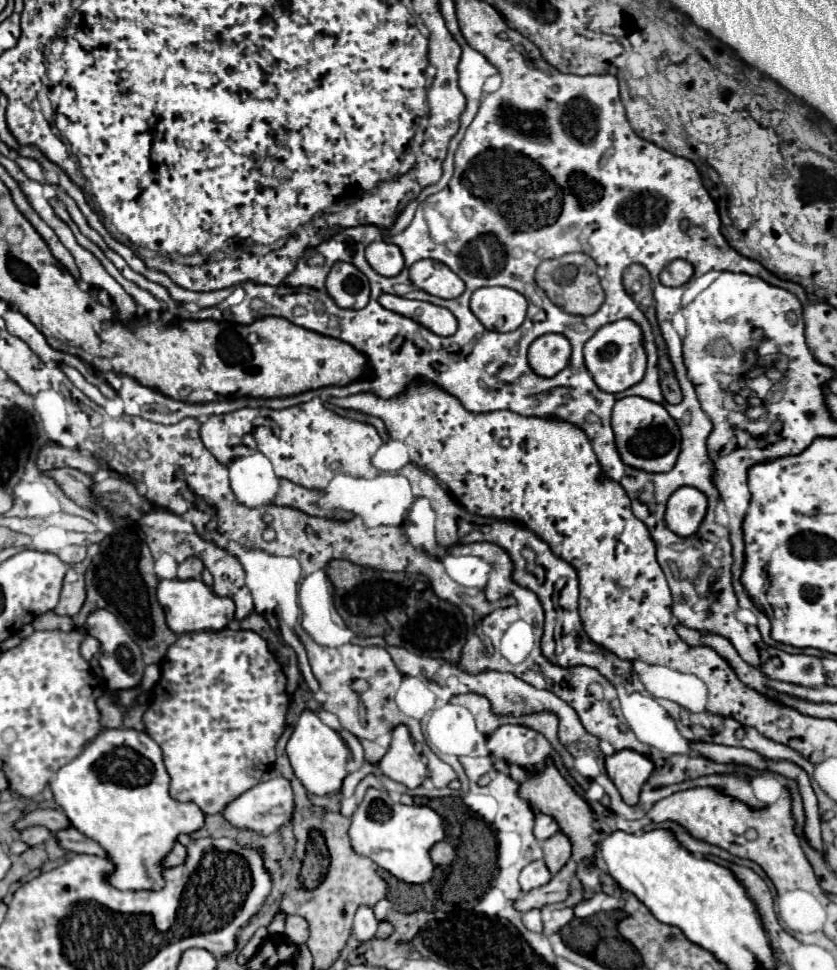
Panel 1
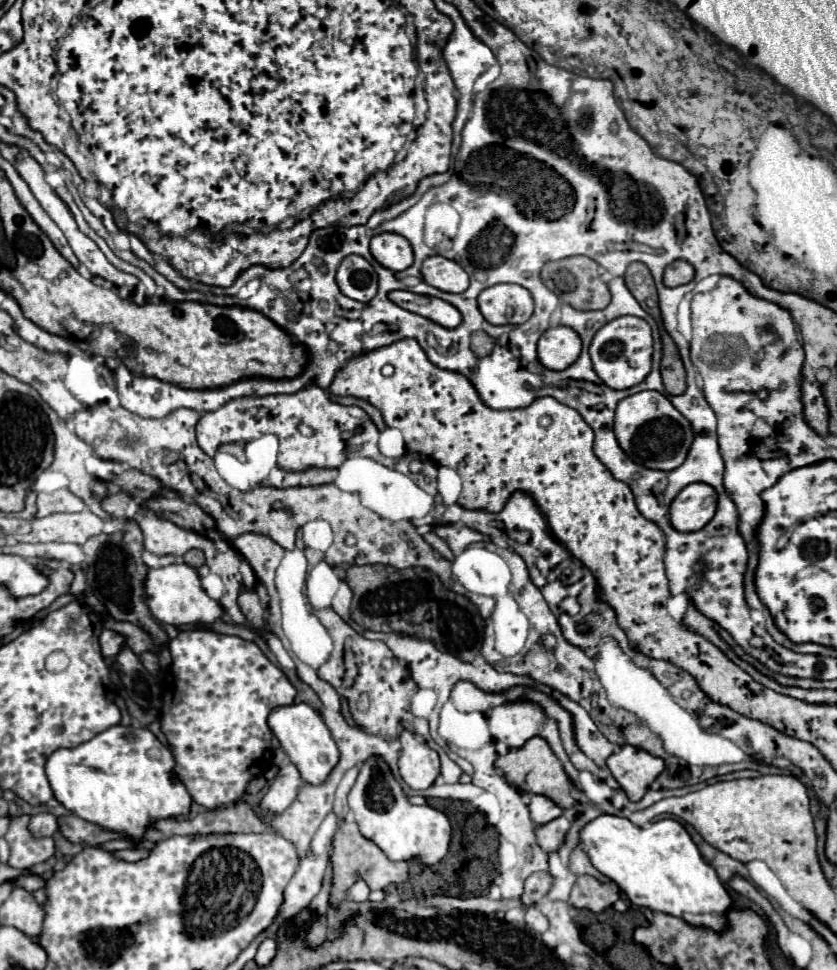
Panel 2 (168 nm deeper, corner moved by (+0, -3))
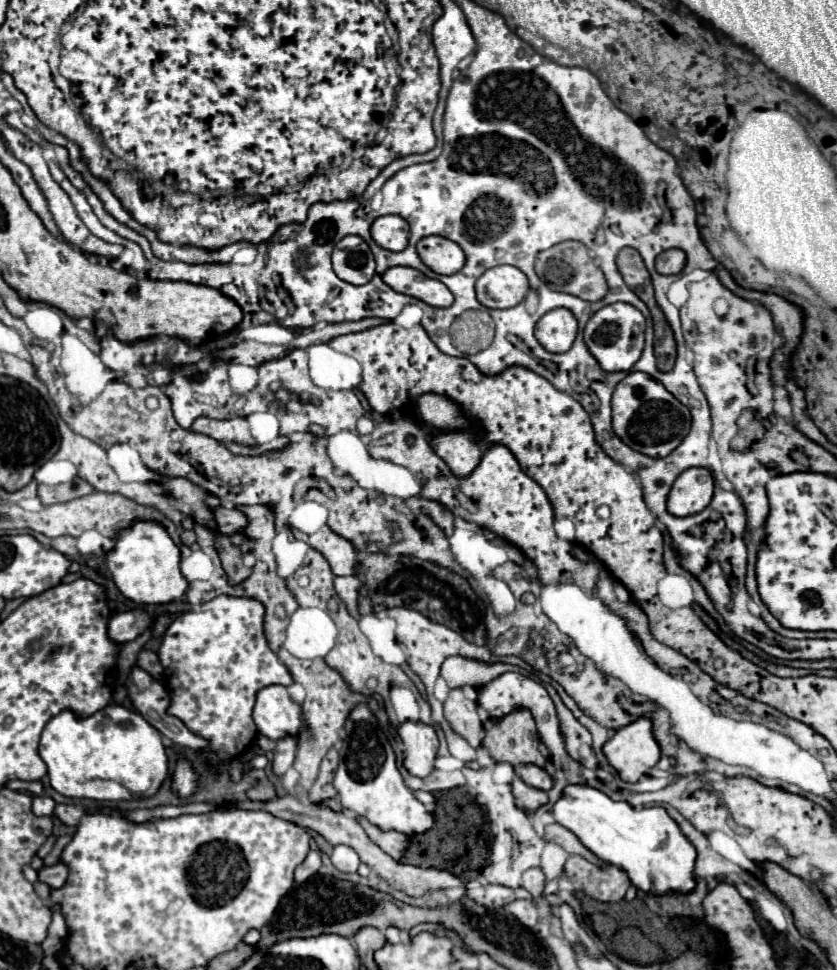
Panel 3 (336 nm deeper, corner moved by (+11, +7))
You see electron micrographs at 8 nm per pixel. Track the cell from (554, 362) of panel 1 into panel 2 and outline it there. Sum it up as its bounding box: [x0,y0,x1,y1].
[537,327,581,371]

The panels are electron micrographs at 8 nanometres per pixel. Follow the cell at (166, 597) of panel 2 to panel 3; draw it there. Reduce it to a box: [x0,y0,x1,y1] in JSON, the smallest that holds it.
[106,521,188,603]

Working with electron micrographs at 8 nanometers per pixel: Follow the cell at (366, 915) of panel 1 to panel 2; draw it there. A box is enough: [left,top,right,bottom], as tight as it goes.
[349,879,369,903]

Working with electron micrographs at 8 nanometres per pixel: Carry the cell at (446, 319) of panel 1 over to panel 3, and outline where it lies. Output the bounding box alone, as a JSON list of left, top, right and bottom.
[382,265,454,307]

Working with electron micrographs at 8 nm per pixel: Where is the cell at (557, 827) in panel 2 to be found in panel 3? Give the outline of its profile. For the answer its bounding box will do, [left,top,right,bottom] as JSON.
[512,775,548,811]

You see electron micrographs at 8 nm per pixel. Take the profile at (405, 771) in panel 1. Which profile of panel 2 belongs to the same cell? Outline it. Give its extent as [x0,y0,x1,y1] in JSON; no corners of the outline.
[399,731,439,789]

